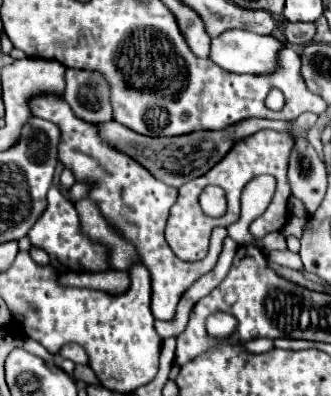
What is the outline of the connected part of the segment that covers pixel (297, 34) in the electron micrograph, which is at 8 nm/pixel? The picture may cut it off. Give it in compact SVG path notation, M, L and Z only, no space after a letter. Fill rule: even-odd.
M291 23L282 25L288 43L293 45L309 45L315 37L315 23Z

